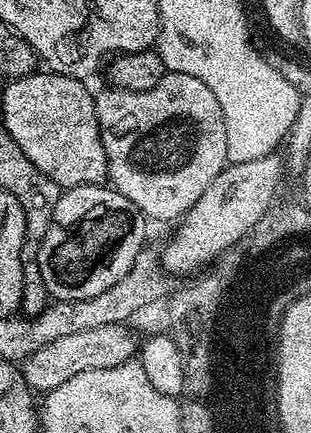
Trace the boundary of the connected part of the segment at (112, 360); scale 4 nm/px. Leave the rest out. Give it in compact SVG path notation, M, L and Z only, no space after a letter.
M115 323L102 325L102 329L86 329L86 333L73 333L70 337L62 337L52 344L38 349L22 364L25 383L36 393L53 391L58 385L70 381L78 373L86 373L93 369L108 369L129 362L137 354L138 342L131 326Z

